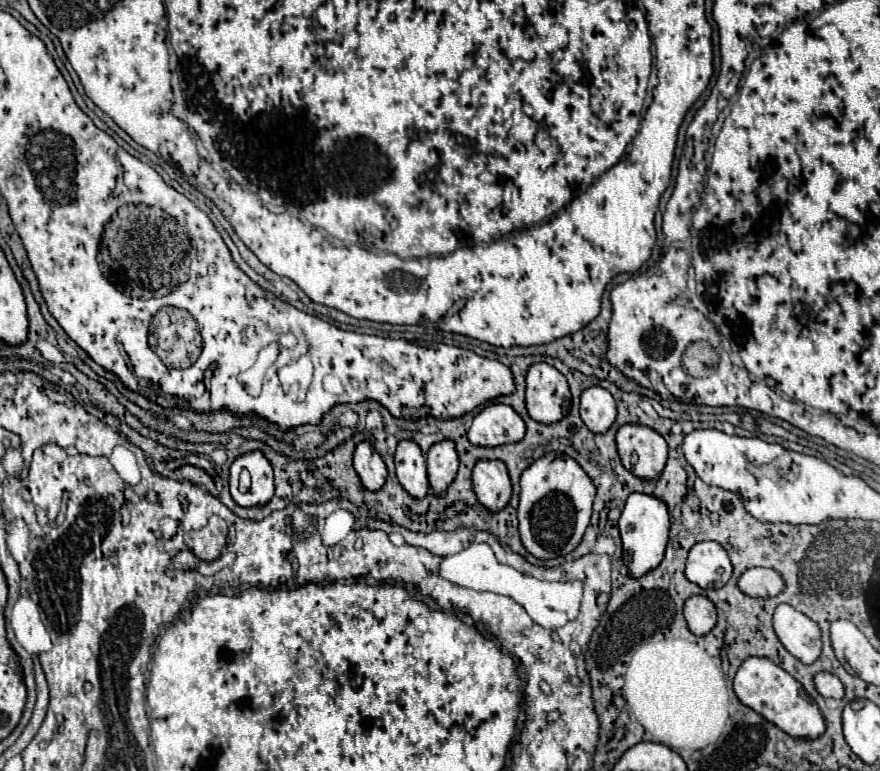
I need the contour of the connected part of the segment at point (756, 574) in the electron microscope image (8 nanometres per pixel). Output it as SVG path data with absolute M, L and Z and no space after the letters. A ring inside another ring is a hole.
M763 567L747 569L737 581L741 593L749 597L775 597L783 589L783 585L785 583L777 571Z

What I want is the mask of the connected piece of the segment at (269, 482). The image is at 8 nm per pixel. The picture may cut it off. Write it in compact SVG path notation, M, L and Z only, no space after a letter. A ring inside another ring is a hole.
M247 453L233 461L231 465L231 477L229 477L229 491L233 501L239 507L257 507L267 505L273 497L273 469L269 461L259 453ZM241 469L247 469L251 473L251 489L249 493L239 493L239 473Z

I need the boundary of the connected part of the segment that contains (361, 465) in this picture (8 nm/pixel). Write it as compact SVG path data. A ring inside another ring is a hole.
M359 443L353 457L353 467L367 491L379 491L385 485L387 479L387 467L381 459L381 455L369 445Z

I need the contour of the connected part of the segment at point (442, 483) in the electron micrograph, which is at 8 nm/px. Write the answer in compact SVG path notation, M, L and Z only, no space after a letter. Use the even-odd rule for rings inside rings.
M441 441L433 445L427 453L427 475L431 493L441 497L447 493L447 487L453 483L457 475L459 459L451 441Z

